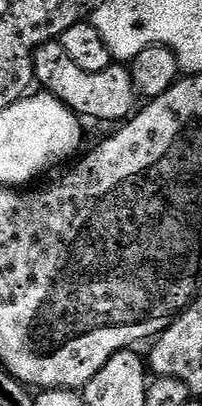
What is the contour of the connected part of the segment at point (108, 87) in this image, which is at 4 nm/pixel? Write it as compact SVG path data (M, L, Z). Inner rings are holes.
M49 41L47 45L41 45L34 53L34 80L39 86L42 84L46 88L43 90L49 96L63 101L73 113L77 113L82 119L91 117L94 121L118 121L114 123L122 123L136 109L132 75L125 64L112 63L104 71L80 71L80 67L76 67L76 63L72 63L72 59L68 59L68 55L64 55L64 47L58 41Z

